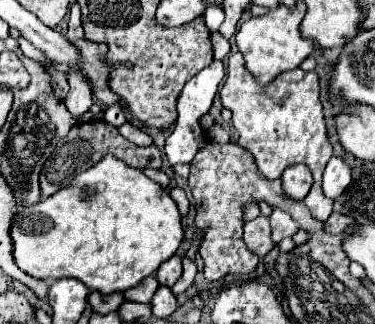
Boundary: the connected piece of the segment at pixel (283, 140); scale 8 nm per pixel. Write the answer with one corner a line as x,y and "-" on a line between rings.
233,53
227,63
227,79
221,89
221,101
223,107
233,113
231,123
239,133
237,143
253,153
257,169
267,179
279,179
281,173
295,163
305,163
313,171
315,185
313,193
307,195
307,207
317,221
327,221
333,201
327,199
321,191
321,175
327,161
331,159
331,143
327,137
323,103
319,99
317,73
293,69
277,75
269,85
259,85
251,71
245,67
243,57

